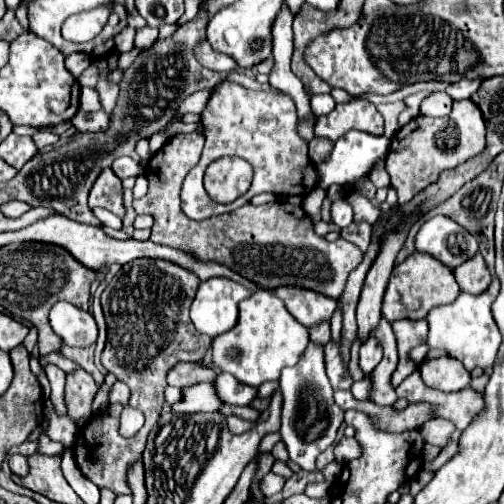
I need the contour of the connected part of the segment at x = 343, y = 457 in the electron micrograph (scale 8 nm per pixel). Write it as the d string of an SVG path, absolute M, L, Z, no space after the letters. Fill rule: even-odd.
M352 437L352 439L340 439L338 443L336 443L336 447L334 447L334 457L336 457L336 461L338 463L348 463L348 461L352 461L352 459L356 459L356 457L360 457L360 447L356 445L356 439Z

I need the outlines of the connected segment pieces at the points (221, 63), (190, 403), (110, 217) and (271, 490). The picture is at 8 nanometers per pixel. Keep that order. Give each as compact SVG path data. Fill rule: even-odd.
M206 41L196 45L194 55L196 55L196 61L200 61L200 65L204 65L204 67L213 71L230 72L230 70L239 68L232 58L218 53Z
M212 381L194 385L192 389L182 389L184 399L176 405L172 405L174 411L180 413L198 413L198 411L218 411L220 399L216 397L216 391L212 389Z
M96 207L96 209L94 209L94 215L98 217L98 221L100 221L102 225L112 227L112 229L122 229L122 221L120 221L120 217L116 217L114 213L108 213L108 209L100 209L100 207Z
M268 473L268 477L264 477L264 481L260 483L260 489L264 491L266 497L276 495L282 487L284 487L284 477L276 477L274 473Z

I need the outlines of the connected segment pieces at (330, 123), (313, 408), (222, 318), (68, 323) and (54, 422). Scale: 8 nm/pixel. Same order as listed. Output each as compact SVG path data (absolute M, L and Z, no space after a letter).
M352 97L348 103L338 103L330 115L318 117L314 133L318 137L328 137L336 141L340 135L344 135L350 129L360 129L372 135L382 135L384 119L374 107L374 103L362 97Z
M310 339L300 361L294 367L282 369L280 391L284 397L280 435L288 447L290 461L298 463L306 471L314 471L316 457L334 443L336 431L344 421L344 411L334 401L334 389L324 369L324 347L320 343Z
M224 277L202 281L190 307L196 331L210 337L230 331L238 319L238 303L248 297L248 289L236 281Z
M58 301L52 307L50 325L66 345L88 347L98 339L98 327L92 313L78 309L68 301Z
M46 401L46 411L50 413L50 427L48 427L48 437L52 441L60 441L64 447L72 447L74 441L76 441L76 433L78 433L78 427L72 423L72 419L66 415L66 417L58 417L54 413L54 407L50 401Z

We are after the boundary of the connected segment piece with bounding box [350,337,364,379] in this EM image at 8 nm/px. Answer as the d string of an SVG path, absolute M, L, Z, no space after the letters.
M356 337L354 343L352 343L352 347L350 347L350 371L352 371L354 379L362 379L362 375L364 375L364 373L360 373L360 369L358 369L358 349L360 349L362 343L364 343L364 341Z

